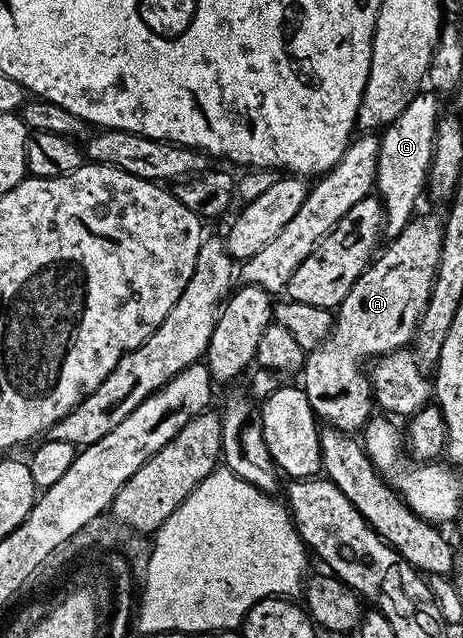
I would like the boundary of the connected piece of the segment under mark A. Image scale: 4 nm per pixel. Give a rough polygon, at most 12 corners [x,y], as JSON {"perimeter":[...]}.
{"perimeter":[[441,217],[411,218],[307,353],[314,413],[354,436],[376,403],[362,358],[413,339]]}

